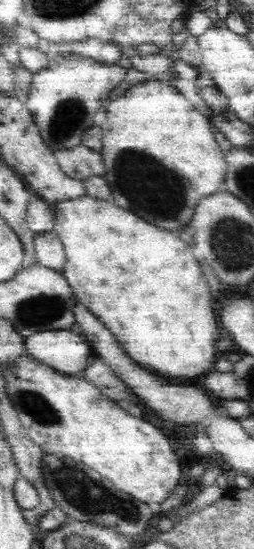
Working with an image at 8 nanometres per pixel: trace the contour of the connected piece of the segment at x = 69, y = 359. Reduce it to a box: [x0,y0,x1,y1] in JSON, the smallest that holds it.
[24,330,92,374]

